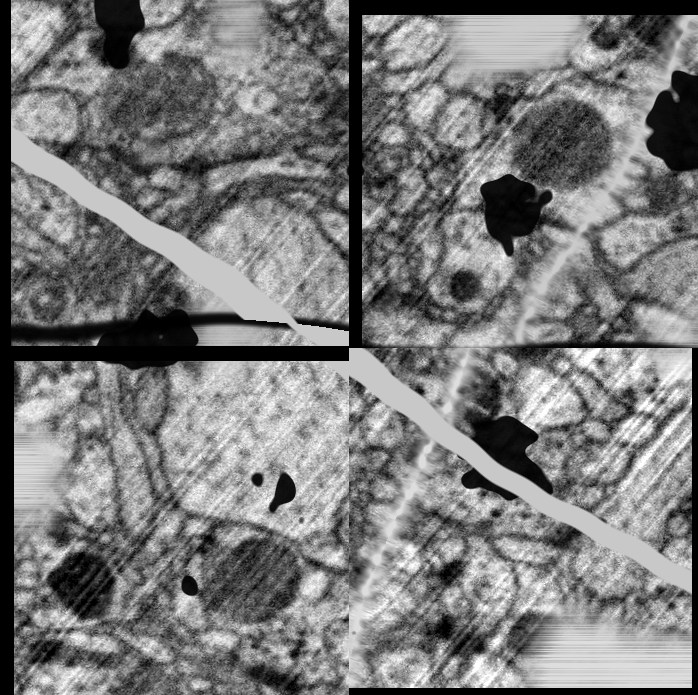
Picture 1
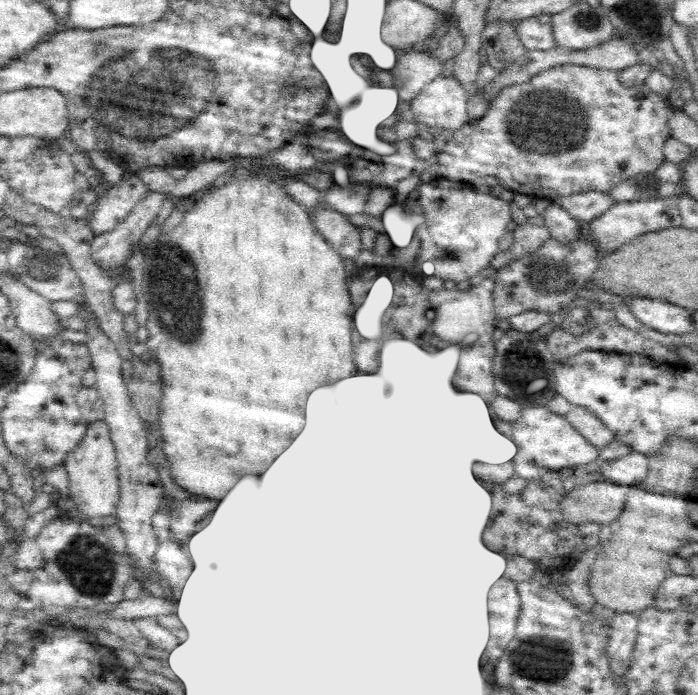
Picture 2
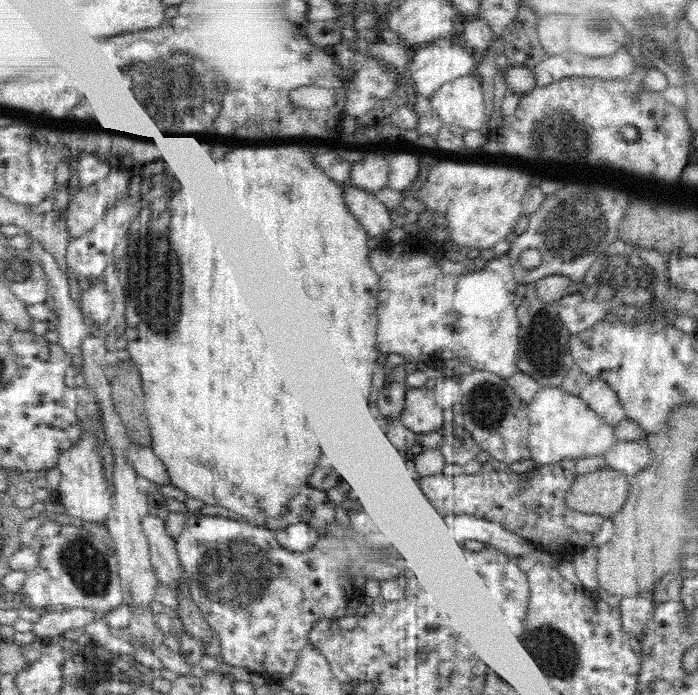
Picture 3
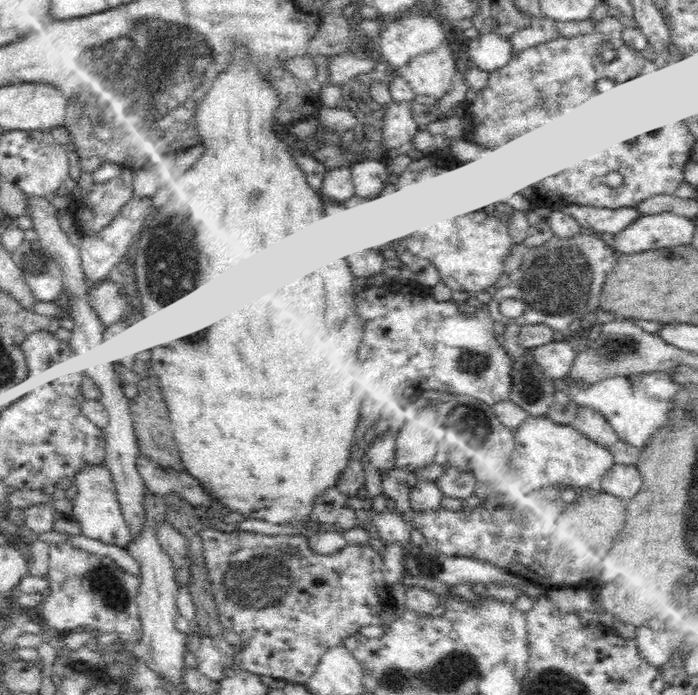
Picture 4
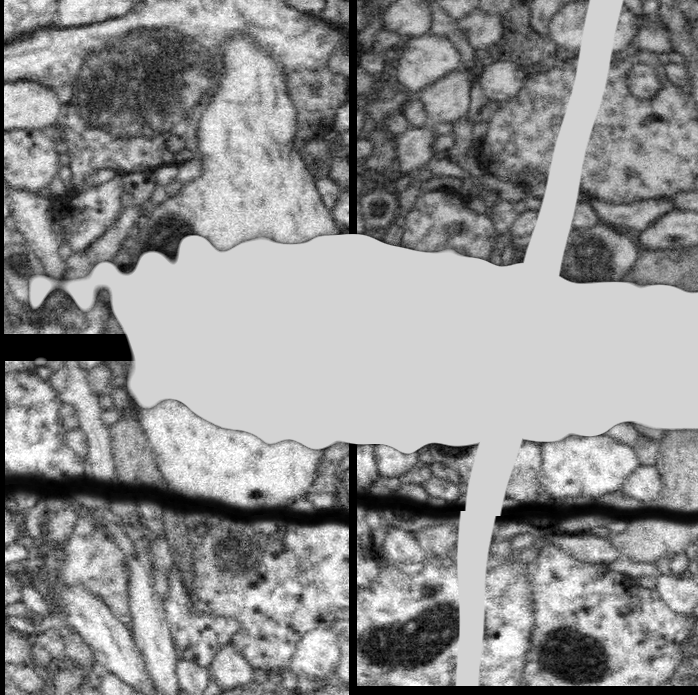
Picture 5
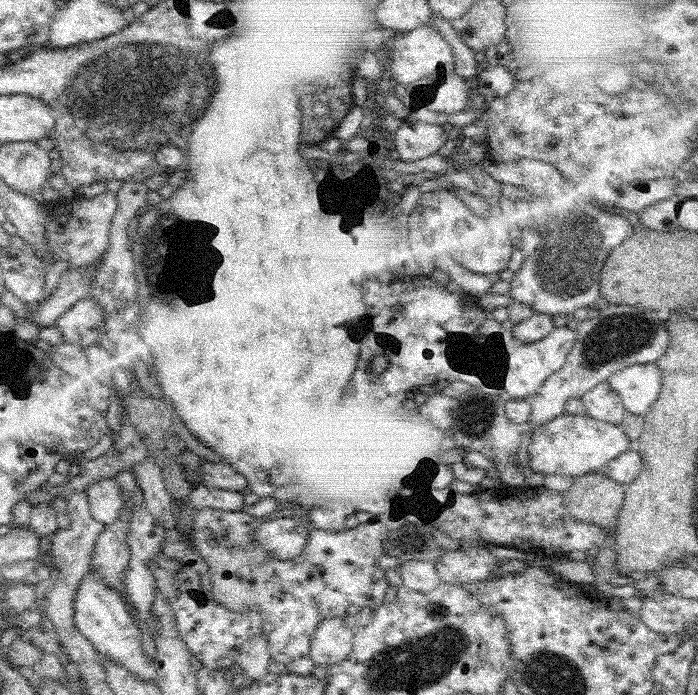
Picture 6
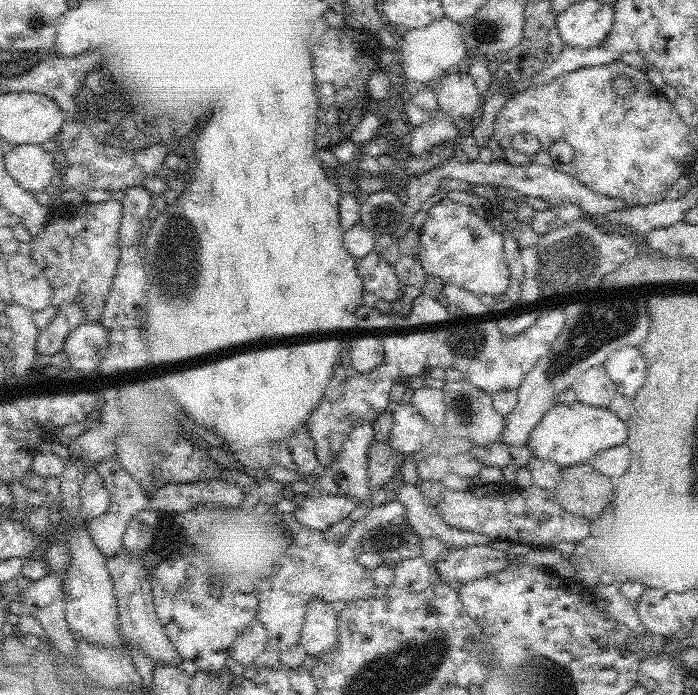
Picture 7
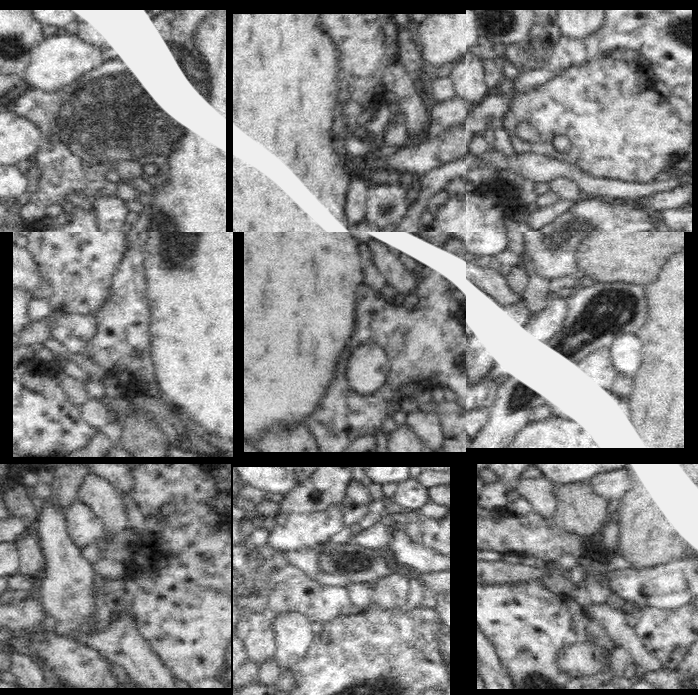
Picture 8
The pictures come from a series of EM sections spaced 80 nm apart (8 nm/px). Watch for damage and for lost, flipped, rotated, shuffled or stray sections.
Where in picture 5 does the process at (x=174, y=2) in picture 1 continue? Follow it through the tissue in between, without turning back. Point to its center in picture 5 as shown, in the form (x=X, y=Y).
(x=89, y=2)

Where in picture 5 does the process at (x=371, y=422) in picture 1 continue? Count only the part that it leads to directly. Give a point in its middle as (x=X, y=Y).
(x=394, y=457)

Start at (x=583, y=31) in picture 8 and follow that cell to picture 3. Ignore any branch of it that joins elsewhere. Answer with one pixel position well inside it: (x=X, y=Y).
(x=590, y=34)

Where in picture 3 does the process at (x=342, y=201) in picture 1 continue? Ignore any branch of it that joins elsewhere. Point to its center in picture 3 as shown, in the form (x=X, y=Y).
(x=373, y=175)

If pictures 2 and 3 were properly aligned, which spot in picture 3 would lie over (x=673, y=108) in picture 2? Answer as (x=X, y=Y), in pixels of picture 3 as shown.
(x=683, y=126)

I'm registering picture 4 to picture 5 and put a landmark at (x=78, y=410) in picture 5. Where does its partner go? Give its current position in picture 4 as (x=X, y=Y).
(x=97, y=384)

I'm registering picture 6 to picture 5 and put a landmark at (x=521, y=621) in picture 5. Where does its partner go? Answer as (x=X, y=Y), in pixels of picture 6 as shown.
(x=506, y=636)

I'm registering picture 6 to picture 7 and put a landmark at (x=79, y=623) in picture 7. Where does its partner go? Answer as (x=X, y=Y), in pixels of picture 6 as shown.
(x=88, y=623)

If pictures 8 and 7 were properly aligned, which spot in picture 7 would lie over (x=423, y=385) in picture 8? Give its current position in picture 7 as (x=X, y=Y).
(x=426, y=365)

